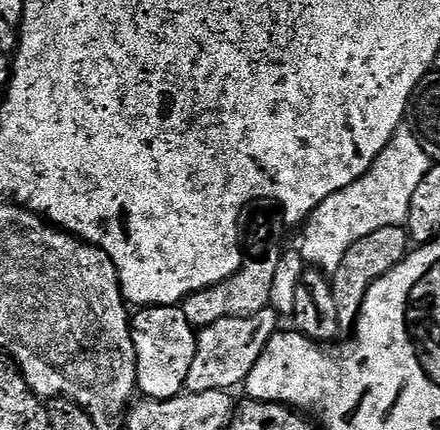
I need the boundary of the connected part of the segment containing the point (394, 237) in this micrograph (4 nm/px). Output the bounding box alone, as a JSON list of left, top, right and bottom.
[330,226,412,329]

